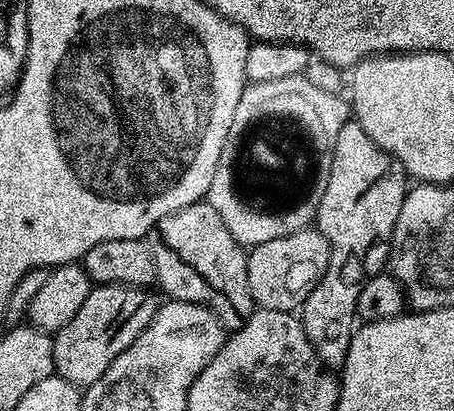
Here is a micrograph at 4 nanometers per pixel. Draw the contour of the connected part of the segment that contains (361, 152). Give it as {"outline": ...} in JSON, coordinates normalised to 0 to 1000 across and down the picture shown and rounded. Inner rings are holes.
{"outline":[[[767,290],[733,336],[733,387],[725,406],[725,445],[716,445],[716,474],[707,474],[707,494],[698,521],[698,552],[716,582],[729,594],[725,650],[716,669],[681,708],[681,718],[663,745],[667,803],[689,835],[689,854],[711,876],[714,888],[731,903],[753,900],[760,873],[769,864],[769,835],[786,798],[786,718],[795,718],[795,698],[815,674],[855,652],[861,620],[866,552],[874,552],[874,523],[883,523],[883,494],[901,457],[896,418],[883,406],[874,384],[857,380],[846,363],[830,358],[813,328],[804,328],[789,294]]]}

